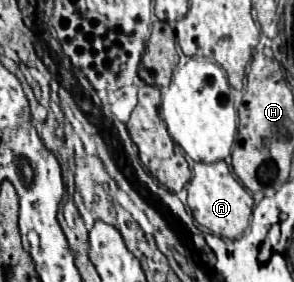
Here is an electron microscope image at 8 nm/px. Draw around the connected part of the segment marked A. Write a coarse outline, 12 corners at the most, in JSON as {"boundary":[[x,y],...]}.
{"boundary":[[197,162],[187,184],[193,218],[239,238],[253,214],[251,192],[227,162]]}

